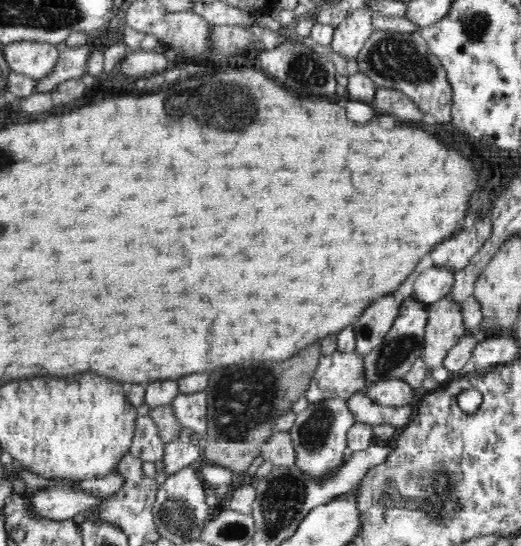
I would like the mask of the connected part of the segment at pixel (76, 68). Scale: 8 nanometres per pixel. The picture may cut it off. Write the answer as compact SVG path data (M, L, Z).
M87 44L75 48L67 47L60 52L56 67L50 72L50 75L38 80L36 92L48 93L59 82L65 82L69 78L83 77L86 74L85 68L88 66L90 54L91 46Z

